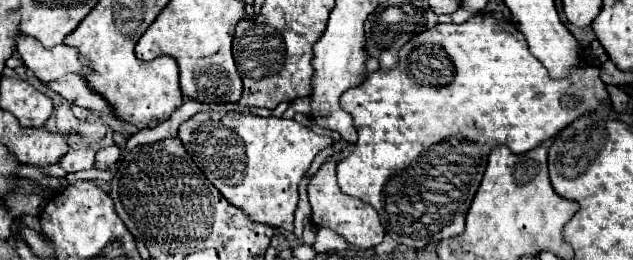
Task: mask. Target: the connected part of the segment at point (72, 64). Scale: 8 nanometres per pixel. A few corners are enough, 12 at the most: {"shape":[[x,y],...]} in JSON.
{"shape":[[22,34],[16,48],[44,84],[66,74],[86,76],[76,48],[46,50]]}

